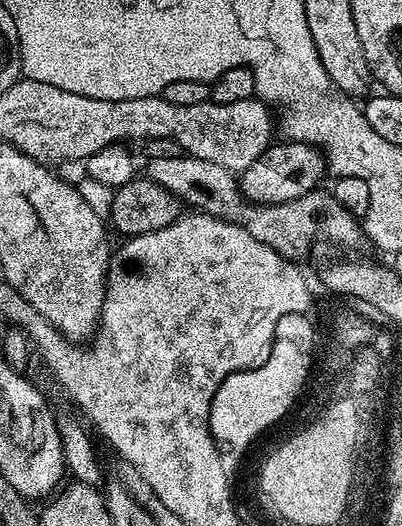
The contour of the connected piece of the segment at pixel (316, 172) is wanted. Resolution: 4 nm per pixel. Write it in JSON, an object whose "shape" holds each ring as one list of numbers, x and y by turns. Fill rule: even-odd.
{"shape":[[283,139,270,147,240,173,240,187,253,204,287,204,304,194,315,191,322,179,328,176,327,162,321,148,313,144]]}

